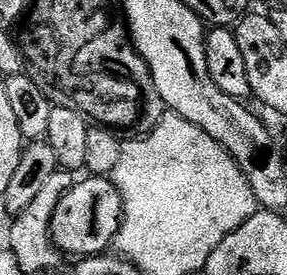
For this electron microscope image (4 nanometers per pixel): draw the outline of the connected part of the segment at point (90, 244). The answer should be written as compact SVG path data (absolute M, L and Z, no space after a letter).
M87 176L84 182L76 181L61 196L51 221L51 239L60 255L79 254L78 256L103 256L112 249L116 236L123 223L123 192L107 176Z

